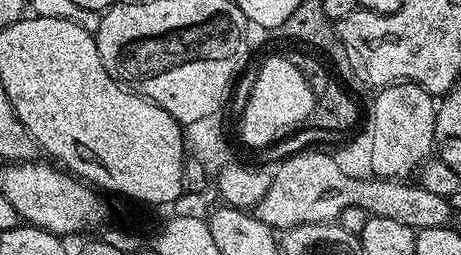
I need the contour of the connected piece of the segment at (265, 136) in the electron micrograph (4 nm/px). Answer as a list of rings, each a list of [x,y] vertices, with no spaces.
[[[267,57],[255,73],[255,82],[247,93],[243,114],[239,117],[239,137],[251,149],[263,149],[287,137],[299,124],[310,118],[315,96],[294,60],[288,57]]]

